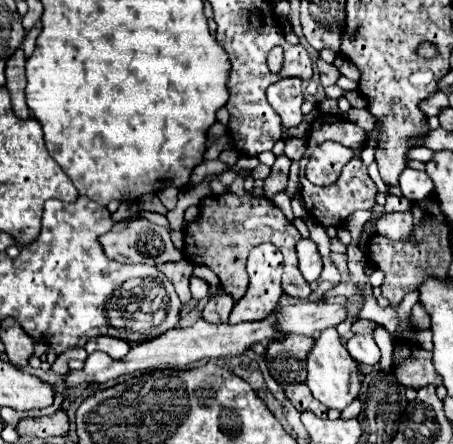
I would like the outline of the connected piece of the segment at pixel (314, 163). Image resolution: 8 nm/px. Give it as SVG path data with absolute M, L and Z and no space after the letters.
M326 141L308 158L306 178L316 186L330 186L338 180L342 168L350 162L352 150L341 147L333 141Z

